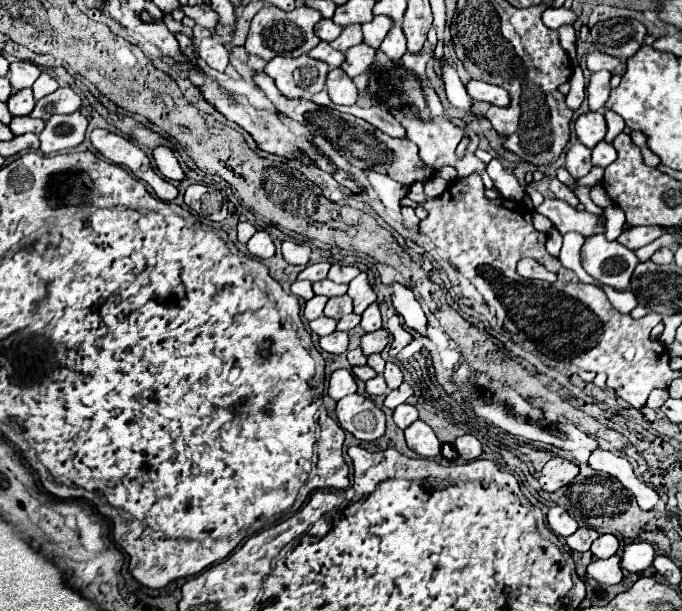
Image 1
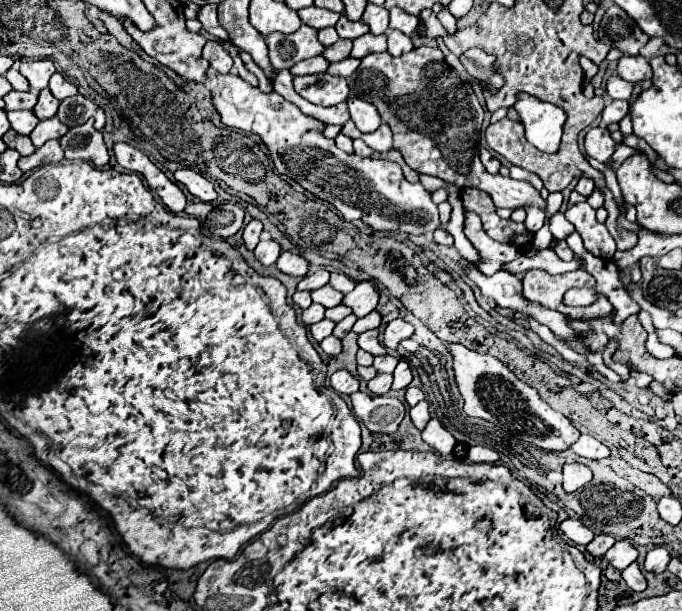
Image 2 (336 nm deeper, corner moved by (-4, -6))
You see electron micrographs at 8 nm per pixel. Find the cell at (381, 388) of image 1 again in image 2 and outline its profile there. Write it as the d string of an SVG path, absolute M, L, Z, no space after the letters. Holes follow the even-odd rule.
M379 373L379 375L375 375L371 381L367 381L367 387L369 387L369 391L375 393L375 395L385 395L385 393L389 393L391 383L393 383L393 375L383 375L383 373Z

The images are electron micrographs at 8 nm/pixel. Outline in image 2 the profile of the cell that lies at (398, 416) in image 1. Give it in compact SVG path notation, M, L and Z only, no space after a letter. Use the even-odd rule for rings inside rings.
M419 401L415 407L411 407L409 415L411 415L415 427L423 429L427 425L427 421L431 419L431 415L429 415L429 403L427 401Z

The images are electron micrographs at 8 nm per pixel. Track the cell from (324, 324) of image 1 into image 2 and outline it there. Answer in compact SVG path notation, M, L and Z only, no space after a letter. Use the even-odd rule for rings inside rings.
M323 319L323 321L315 323L315 325L311 325L311 327L309 327L309 331L311 331L311 335L313 335L313 339L315 339L315 341L323 341L325 337L329 337L329 335L333 333L333 327L335 327L335 323L333 323L333 321Z

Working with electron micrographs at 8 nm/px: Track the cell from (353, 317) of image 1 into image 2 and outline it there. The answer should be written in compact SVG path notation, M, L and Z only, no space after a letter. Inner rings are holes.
M347 315L345 319L341 319L337 325L335 325L335 329L333 329L333 335L335 337L339 337L339 339L343 339L349 331L351 331L351 327L353 327L353 323L357 321L357 317L355 315Z

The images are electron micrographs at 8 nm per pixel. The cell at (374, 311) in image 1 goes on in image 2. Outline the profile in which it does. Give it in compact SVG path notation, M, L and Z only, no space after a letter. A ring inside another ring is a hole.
M371 311L371 313L367 313L365 317L357 319L357 323L353 325L353 331L355 331L355 333L365 333L365 331L369 331L369 329L377 329L379 323L381 323L381 315L379 315L377 311Z

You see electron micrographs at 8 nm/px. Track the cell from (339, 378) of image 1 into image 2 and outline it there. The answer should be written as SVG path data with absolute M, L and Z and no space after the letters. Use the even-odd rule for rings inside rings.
M339 369L331 375L331 387L341 395L351 395L359 391L359 379L353 377L347 369Z

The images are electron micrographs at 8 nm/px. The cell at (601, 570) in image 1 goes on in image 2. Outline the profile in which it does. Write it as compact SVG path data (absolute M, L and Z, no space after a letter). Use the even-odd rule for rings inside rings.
M631 563L627 569L623 569L621 575L623 575L625 583L627 583L633 591L645 591L647 579L643 577L643 573L641 573L641 569L639 569L637 563Z

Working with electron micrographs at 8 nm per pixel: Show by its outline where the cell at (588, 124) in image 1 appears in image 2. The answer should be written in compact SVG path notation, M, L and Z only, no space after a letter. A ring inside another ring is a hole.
M595 127L585 135L585 151L597 161L607 163L613 155L615 147L617 147L617 143L611 139L611 135L605 127Z

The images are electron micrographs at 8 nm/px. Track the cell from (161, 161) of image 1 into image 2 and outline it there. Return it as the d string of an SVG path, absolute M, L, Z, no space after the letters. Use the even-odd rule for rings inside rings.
M179 169L173 175L175 175L177 183L185 185L189 189L189 193L195 195L195 197L199 197L201 201L211 203L211 201L217 199L217 191L213 187L213 181L205 179L203 175L199 175L199 173L191 171L191 169Z

